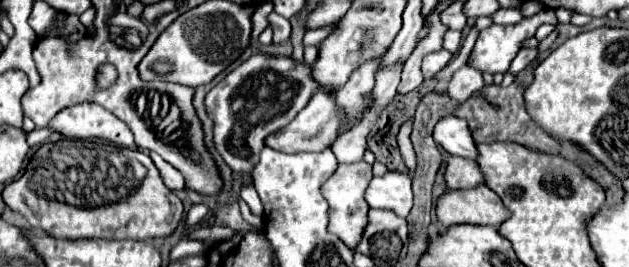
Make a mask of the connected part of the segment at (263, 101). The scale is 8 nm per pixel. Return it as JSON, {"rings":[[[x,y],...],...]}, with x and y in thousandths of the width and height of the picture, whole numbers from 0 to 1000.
{"rings":[[[409,202],[409,210],[399,210],[393,232],[386,232],[380,255],[374,255],[370,270],[364,270],[361,292],[355,292],[345,322],[339,322],[329,345],[326,412],[329,412],[329,434],[339,449],[339,532],[345,569],[358,599],[358,614],[370,637],[370,652],[402,637],[402,622],[412,599],[412,569],[421,547],[418,517],[456,472],[475,427],[475,412],[488,397],[501,337],[504,322],[498,315],[498,300],[491,300],[491,255],[485,240],[472,247],[463,217],[453,217],[453,210]]]}

